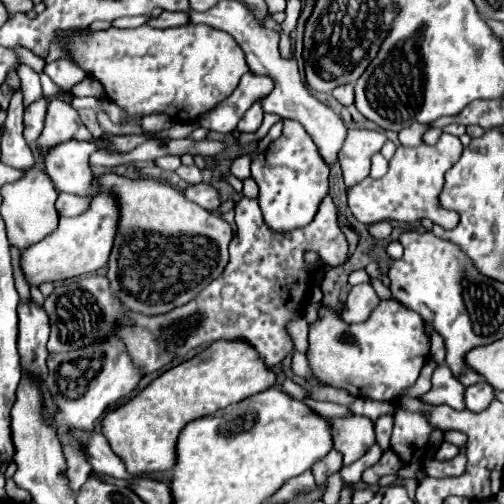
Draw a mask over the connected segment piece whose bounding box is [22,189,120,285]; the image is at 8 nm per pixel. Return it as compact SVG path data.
M112 189L98 193L88 207L78 217L60 217L58 229L44 237L40 243L22 251L22 269L30 285L40 285L44 281L62 281L78 277L84 273L94 273L108 263L112 243L116 239L116 227L120 223L120 203Z

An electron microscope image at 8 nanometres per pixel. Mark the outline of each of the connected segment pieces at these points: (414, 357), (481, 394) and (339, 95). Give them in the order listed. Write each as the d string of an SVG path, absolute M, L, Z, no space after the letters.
M382 299L366 323L348 325L340 319L340 315L322 307L318 321L310 325L308 361L310 361L312 373L322 383L332 385L332 387L342 387L354 397L376 399L376 401L396 401L402 389L416 383L428 355L430 355L430 335L426 333L426 325L422 317L416 311L402 307L394 299Z
M486 381L466 387L466 407L470 411L484 411L488 403L492 403L494 399L496 399L496 391Z
M342 85L342 87L336 87L336 89L332 91L332 95L334 95L334 99L336 99L338 103L342 103L344 107L354 105L354 85Z

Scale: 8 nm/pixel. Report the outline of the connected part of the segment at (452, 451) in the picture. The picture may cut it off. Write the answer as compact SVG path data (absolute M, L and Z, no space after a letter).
M444 441L442 445L440 445L440 449L438 449L438 453L436 453L436 459L438 461L446 461L446 459L454 459L456 455L458 455L458 447L456 445L452 445L452 443L448 443L448 441Z

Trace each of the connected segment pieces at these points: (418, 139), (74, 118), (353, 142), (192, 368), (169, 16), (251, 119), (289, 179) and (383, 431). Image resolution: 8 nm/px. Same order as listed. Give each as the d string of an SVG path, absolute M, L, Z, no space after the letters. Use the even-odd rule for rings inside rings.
M412 123L412 127L406 127L398 133L398 139L404 147L418 147L422 145L422 135L430 129L426 123Z
M54 97L50 99L48 113L46 113L46 125L38 139L38 145L46 153L56 143L62 143L68 139L100 142L99 138L93 137L92 133L84 127L76 109L70 103L66 103L62 97Z
M348 129L344 139L344 147L340 149L340 167L344 173L346 187L352 187L368 177L370 173L370 157L382 149L386 143L386 135L380 131L362 131Z
M220 339L200 355L168 369L134 399L110 411L102 421L102 433L132 475L166 473L176 463L176 439L194 419L212 415L276 383L272 367L256 355L256 349L242 339Z
M162 11L160 15L154 15L154 17L150 17L150 21L148 21L150 27L158 27L158 29L180 27L180 25L188 25L188 23L190 23L188 13L182 13L182 11L176 11L176 13L166 13L166 11Z
M258 99L258 101L246 111L244 119L238 123L238 131L242 131L242 133L254 133L254 131L260 127L262 115L264 115L264 111L262 111L262 107L260 107L260 101L262 101L262 99Z
M284 119L282 135L268 145L268 149L252 159L252 179L260 187L260 209L264 213L264 223L278 233L292 231L296 227L308 225L316 211L328 195L328 165L320 159L314 139L296 121Z
M382 415L374 423L376 429L376 443L380 443L382 453L390 449L390 433L392 433L392 415Z

